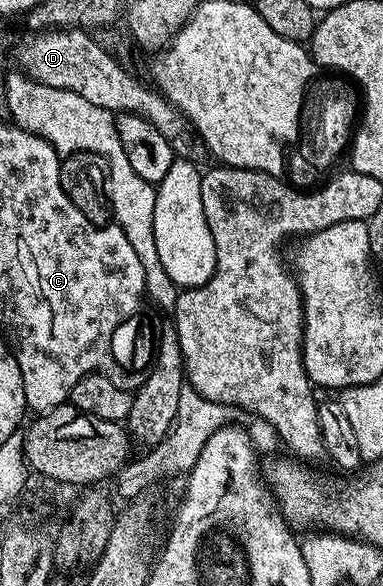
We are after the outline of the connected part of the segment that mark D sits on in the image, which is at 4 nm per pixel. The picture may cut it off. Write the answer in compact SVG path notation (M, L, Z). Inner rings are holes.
M47 29L30 33L18 47L18 63L23 72L38 83L52 85L56 89L68 89L80 93L84 101L100 105L100 109L111 113L142 115L167 141L173 145L179 156L186 157L196 144L196 135L165 96L157 90L145 87L138 79L133 79L96 40L89 30Z

